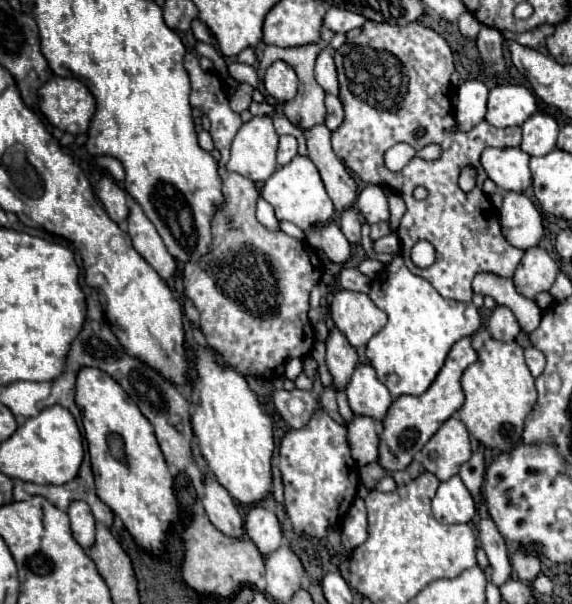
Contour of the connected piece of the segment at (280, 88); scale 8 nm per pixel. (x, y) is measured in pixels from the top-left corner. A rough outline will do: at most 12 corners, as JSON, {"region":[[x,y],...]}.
{"region":[[284,61],[264,75],[270,97],[284,103],[298,91],[298,77]]}

